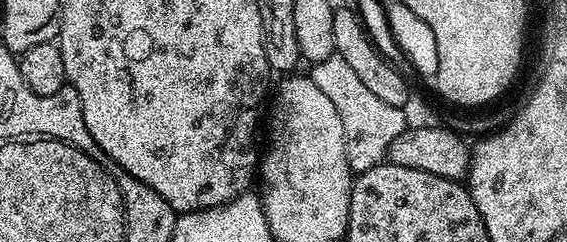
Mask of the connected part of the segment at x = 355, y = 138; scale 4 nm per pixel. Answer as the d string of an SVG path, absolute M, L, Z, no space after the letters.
M333 53L325 60L314 63L310 67L309 77L325 96L337 108L337 116L341 116L341 128L345 128L345 148L347 149L347 162L352 171L362 172L382 163L387 158L387 150L401 136L401 132L408 125L404 111L393 104L385 104L385 100L378 98L353 73L353 68L345 64L340 54Z

